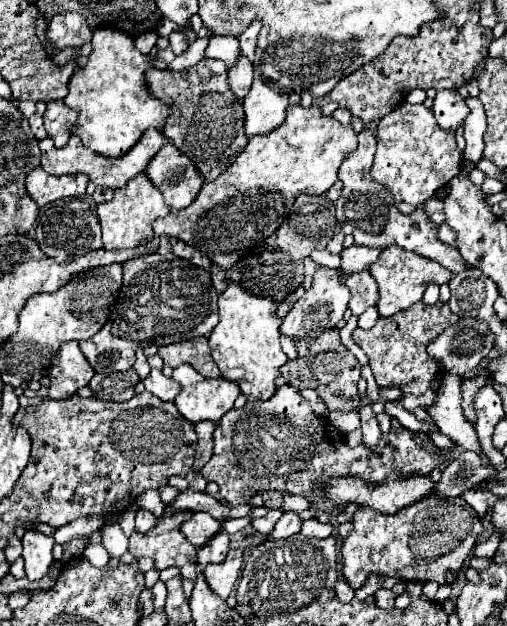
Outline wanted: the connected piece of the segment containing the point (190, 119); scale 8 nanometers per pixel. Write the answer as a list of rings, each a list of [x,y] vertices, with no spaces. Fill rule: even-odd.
[[[201,59],[197,69],[179,73],[155,67],[145,71],[145,85],[149,93],[169,107],[163,135],[169,137],[181,153],[193,159],[205,181],[215,179],[221,169],[225,169],[227,163],[231,163],[235,155],[245,149],[247,143],[243,133],[243,103],[233,99],[233,93],[225,83],[225,71],[227,65],[219,59]]]

